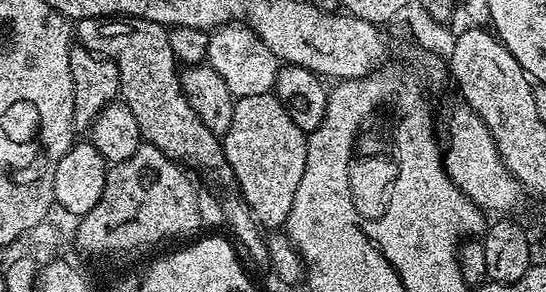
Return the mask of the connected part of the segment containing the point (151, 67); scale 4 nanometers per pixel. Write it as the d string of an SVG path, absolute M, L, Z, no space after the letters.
M82 18L76 23L75 38L94 54L112 58L119 68L120 97L125 106L131 108L131 116L135 116L135 124L139 124L142 139L148 145L159 148L159 152L163 152L174 162L202 170L221 189L221 210L233 229L232 237L239 246L241 241L240 249L245 249L255 261L268 263L266 237L262 227L253 219L253 212L245 203L245 198L237 189L237 178L225 155L222 139L211 132L211 128L207 128L203 120L199 120L195 108L181 87L179 63L171 52L169 30L151 20L138 18Z

